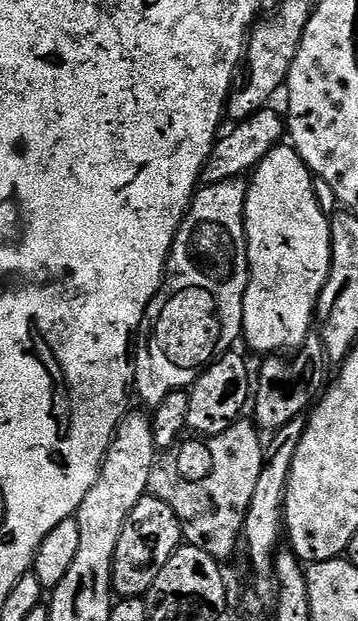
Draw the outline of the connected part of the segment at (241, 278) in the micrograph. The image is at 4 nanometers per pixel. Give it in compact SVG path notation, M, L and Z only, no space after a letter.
M243 177L213 186L201 185L192 195L188 212L172 240L168 262L164 265L164 278L140 319L134 338L134 394L149 408L160 406L170 392L191 387L198 377L197 372L211 366L218 355L229 353L235 347L232 345L241 341L244 293L248 287L248 245L244 235L244 201L247 195L248 184Z

